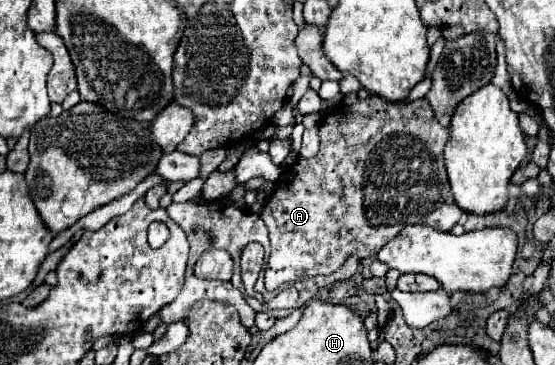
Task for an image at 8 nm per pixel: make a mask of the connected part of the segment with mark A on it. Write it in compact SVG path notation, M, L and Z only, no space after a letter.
M370 95L354 105L342 105L324 115L320 137L320 153L310 159L298 158L276 183L274 193L260 215L268 227L272 243L270 267L266 267L266 289L274 291L284 283L314 275L330 275L342 267L350 255L358 255L360 259L376 257L378 251L406 225L422 223L440 231L450 231L460 221L464 211L454 203L448 179L444 179L442 155L450 131L436 121L426 99L386 103L378 95Z

